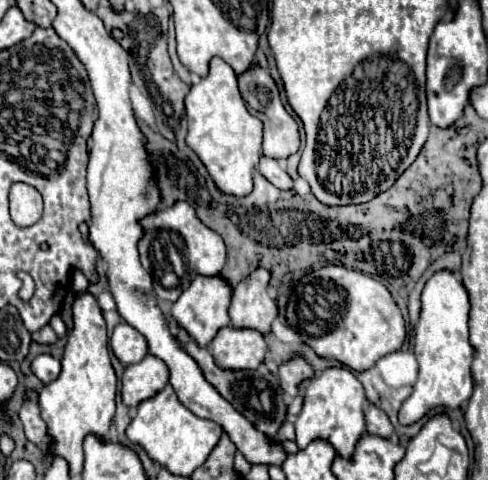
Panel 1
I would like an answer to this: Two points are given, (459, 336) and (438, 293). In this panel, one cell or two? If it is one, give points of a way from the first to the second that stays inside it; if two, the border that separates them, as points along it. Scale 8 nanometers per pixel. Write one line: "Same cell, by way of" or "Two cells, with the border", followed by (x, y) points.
Same cell, by way of (443, 316)

